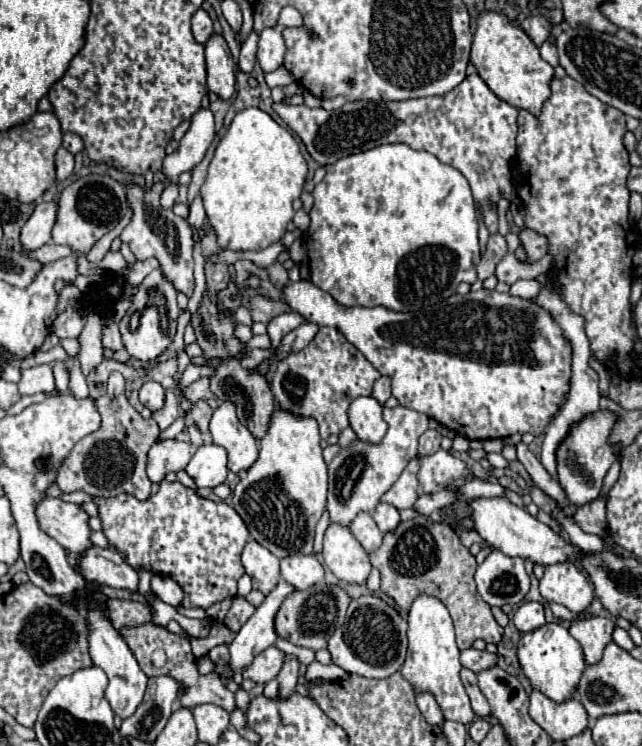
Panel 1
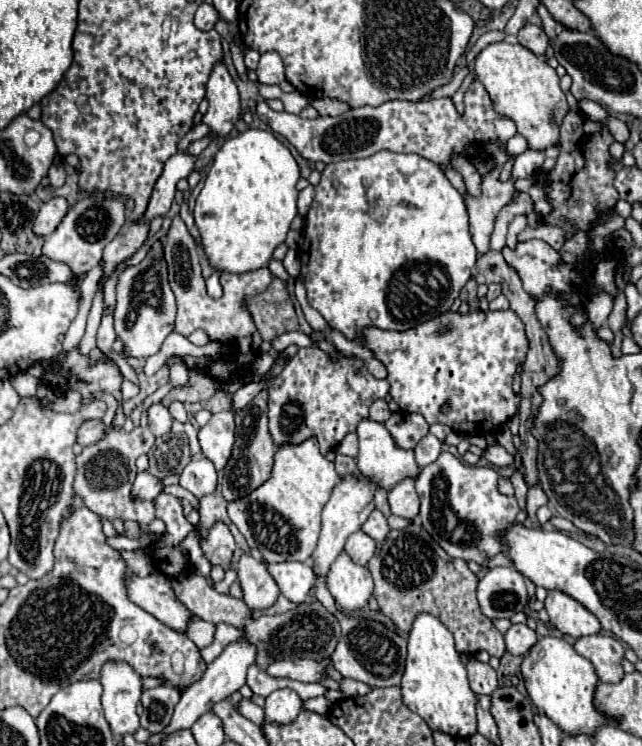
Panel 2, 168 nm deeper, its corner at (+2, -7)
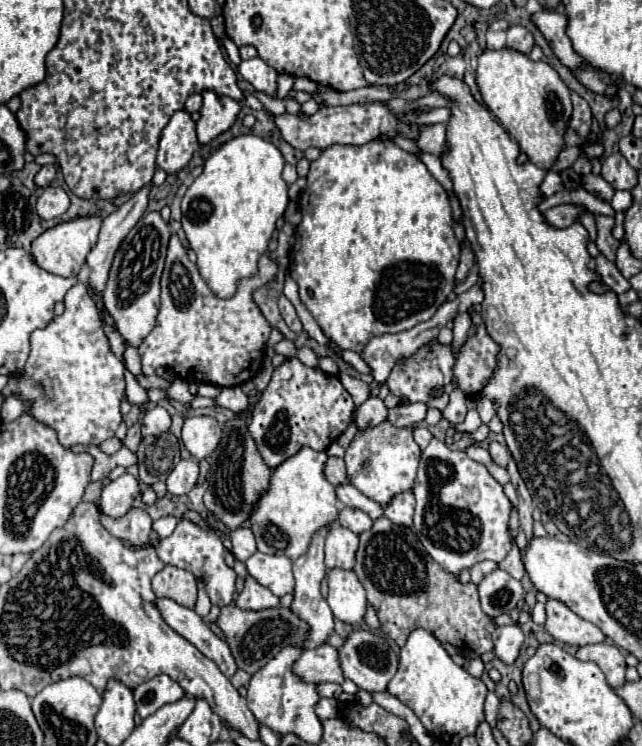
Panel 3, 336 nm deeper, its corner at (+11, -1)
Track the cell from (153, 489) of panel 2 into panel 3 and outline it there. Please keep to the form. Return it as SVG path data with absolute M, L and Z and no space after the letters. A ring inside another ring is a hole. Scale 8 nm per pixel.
M124 474L104 486L98 504L100 512L110 518L122 518L132 508L136 496L140 496L138 480L132 474Z

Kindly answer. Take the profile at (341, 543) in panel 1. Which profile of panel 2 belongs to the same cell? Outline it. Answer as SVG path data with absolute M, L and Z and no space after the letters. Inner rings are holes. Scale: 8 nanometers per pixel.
M341 552L331 564L327 586L337 604L347 612L367 606L373 594L373 580L367 566L355 564L347 552Z

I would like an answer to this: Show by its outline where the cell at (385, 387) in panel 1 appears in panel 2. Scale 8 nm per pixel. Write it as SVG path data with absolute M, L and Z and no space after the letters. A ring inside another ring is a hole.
M375 400L369 408L369 418L377 420L377 422L385 422L389 418L389 414L391 414L391 410L385 400Z

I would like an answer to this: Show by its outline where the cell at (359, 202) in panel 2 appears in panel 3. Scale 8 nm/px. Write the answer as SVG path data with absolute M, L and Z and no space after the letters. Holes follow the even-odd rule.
M372 140L362 146L346 146L346 144L334 144L322 152L318 160L310 164L308 172L308 186L302 194L302 222L296 228L296 238L300 242L298 256L294 256L292 264L292 278L298 284L298 294L302 304L308 308L308 312L314 316L322 332L340 348L340 350L354 350L362 354L366 342L374 336L382 334L398 334L404 330L414 328L416 324L430 320L434 312L446 302L448 294L454 288L456 282L456 268L460 260L460 244L452 230L452 210L446 190L432 178L432 174L426 170L426 166L410 152L398 148L390 140Z

